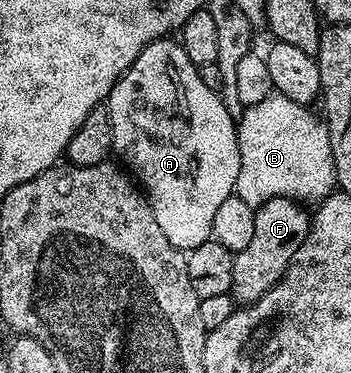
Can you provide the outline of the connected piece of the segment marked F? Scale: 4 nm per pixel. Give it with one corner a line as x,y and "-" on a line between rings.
273,198
255,209
252,240
243,251
235,253
232,264
230,294
235,303
259,302
285,276
286,269
310,231
311,215
305,210
293,198

